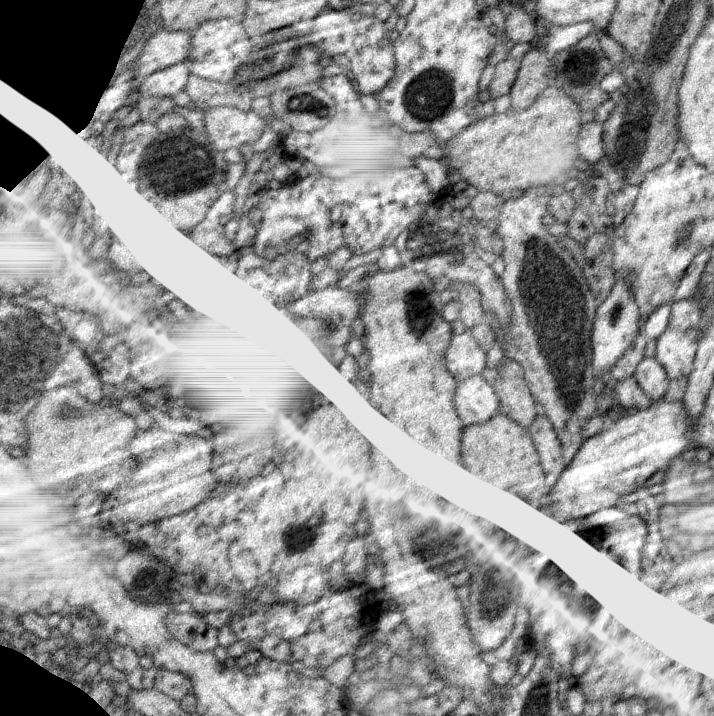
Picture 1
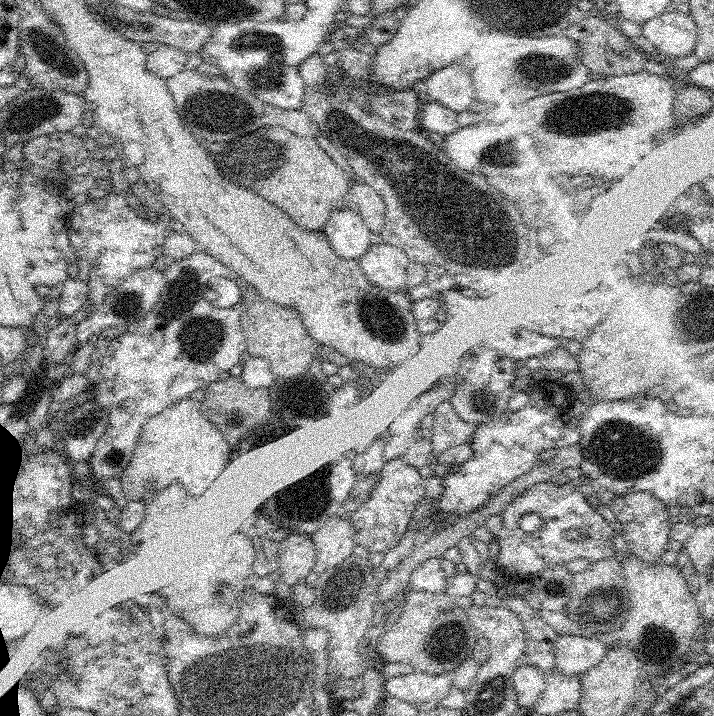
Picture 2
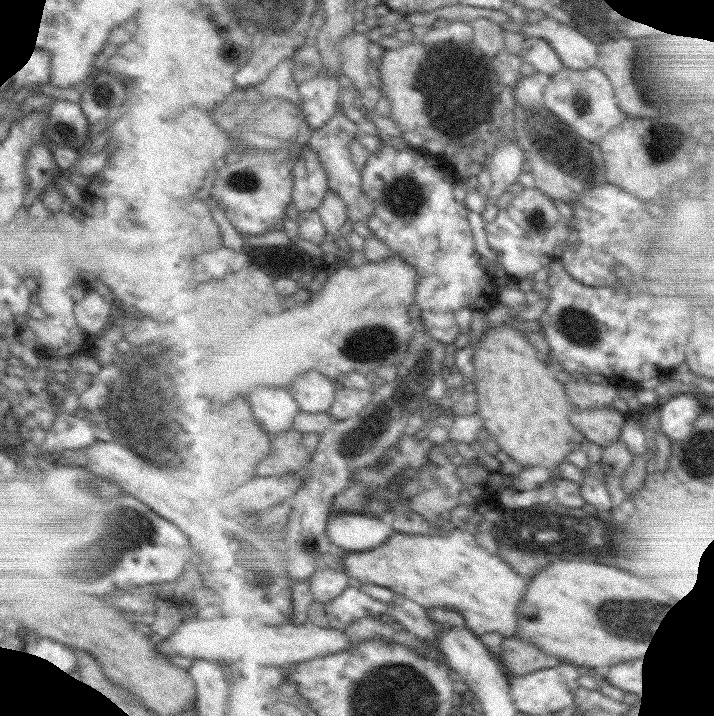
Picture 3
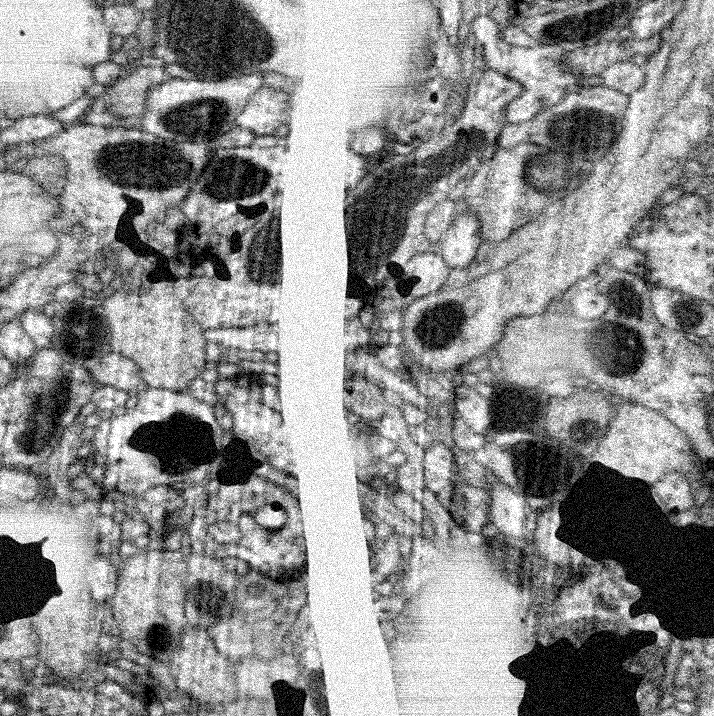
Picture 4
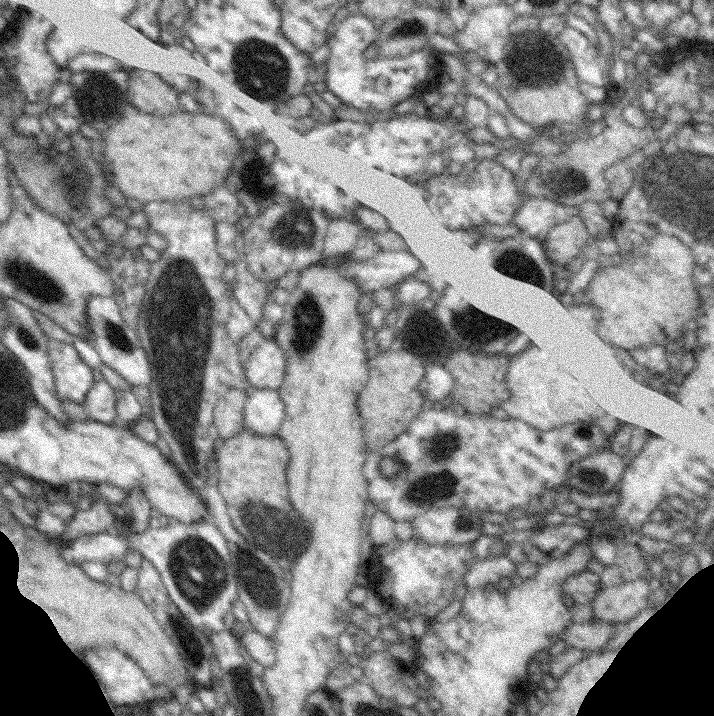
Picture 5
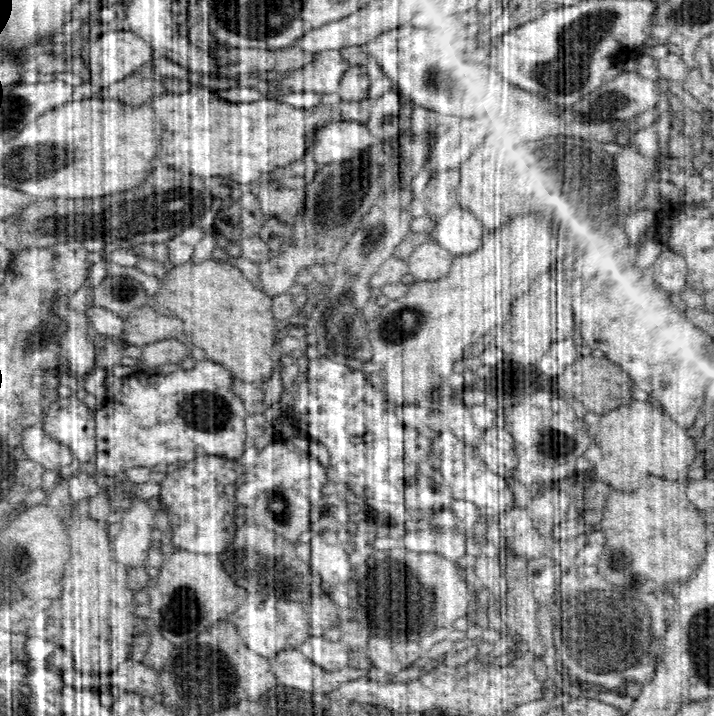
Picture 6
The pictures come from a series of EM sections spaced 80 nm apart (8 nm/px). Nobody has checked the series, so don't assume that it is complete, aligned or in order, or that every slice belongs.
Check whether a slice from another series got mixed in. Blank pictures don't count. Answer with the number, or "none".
none

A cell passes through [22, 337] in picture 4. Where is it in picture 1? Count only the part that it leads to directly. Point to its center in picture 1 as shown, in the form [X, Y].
[558, 3]

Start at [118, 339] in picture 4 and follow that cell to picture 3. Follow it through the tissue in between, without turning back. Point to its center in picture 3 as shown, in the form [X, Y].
[524, 406]

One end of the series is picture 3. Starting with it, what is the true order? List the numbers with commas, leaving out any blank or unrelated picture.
3, 6, 1, 5, 2, 4

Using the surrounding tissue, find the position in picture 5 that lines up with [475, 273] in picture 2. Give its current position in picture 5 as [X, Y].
[210, 290]

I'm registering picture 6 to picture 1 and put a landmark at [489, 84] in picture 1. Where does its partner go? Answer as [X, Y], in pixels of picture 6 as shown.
[169, 359]

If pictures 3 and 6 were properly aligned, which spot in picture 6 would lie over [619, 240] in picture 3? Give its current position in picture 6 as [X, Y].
[193, 511]

